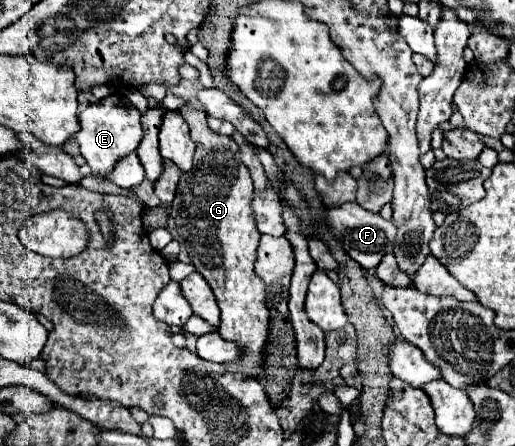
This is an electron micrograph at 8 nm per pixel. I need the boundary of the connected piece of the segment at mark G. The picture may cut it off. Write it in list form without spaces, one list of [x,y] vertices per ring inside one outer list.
[[[183,104],[177,112],[189,124],[197,150],[193,168],[181,174],[175,200],[171,202],[171,218],[187,246],[191,264],[207,280],[217,298],[221,308],[219,334],[243,348],[237,360],[225,364],[227,370],[239,372],[243,378],[259,380],[265,376],[261,366],[265,362],[263,354],[269,338],[269,308],[265,304],[265,284],[253,272],[261,238],[251,210],[253,180],[239,158],[235,140],[213,132],[207,126],[207,116],[195,116],[205,112],[203,108]]]

